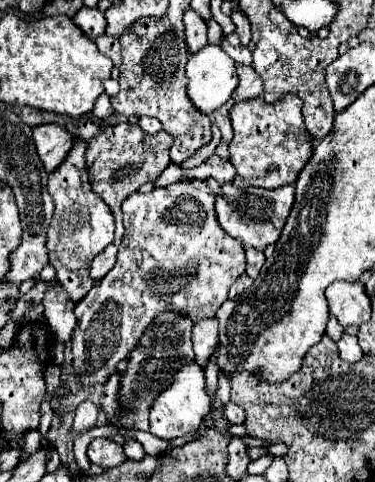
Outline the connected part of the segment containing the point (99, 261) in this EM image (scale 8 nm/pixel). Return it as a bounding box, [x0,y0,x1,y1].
[87,123,171,279]

